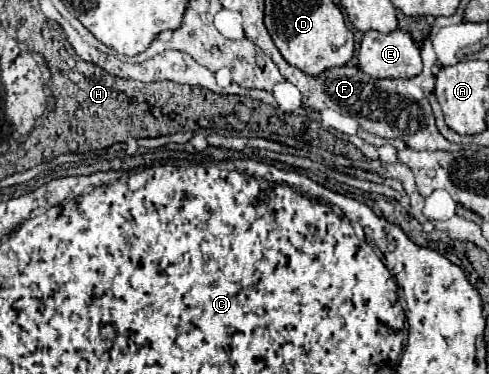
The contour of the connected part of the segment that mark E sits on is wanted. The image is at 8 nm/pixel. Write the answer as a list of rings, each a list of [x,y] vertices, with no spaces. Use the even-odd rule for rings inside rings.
[[[401,29],[391,33],[367,31],[361,39],[357,59],[367,75],[383,79],[409,79],[423,69],[419,47]]]

